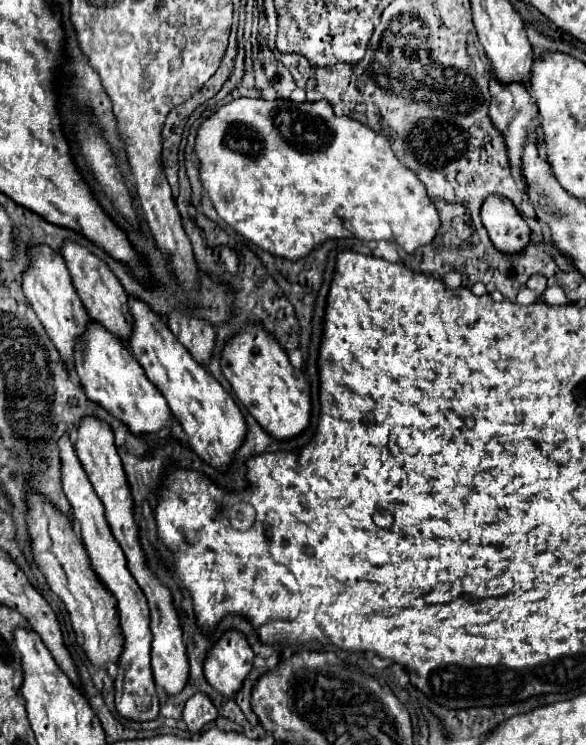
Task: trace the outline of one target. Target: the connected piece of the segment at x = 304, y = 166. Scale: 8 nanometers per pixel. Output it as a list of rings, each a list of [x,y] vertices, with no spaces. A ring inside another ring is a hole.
[[[236,99],[228,105],[224,105],[222,109],[218,109],[210,119],[206,119],[200,129],[198,129],[198,139],[196,139],[196,155],[202,163],[200,167],[200,179],[204,189],[208,191],[218,215],[240,235],[244,235],[246,239],[250,239],[252,243],[256,243],[258,247],[262,247],[264,251],[278,255],[278,257],[288,257],[292,261],[298,261],[300,257],[308,257],[308,253],[312,253],[312,249],[316,249],[316,245],[322,245],[328,239],[360,239],[360,241],[394,241],[396,245],[400,245],[406,253],[414,253],[418,247],[432,243],[438,227],[440,227],[440,219],[436,213],[436,207],[432,205],[430,197],[426,195],[426,187],[424,183],[410,171],[406,169],[392,153],[390,143],[384,135],[372,131],[368,125],[354,121],[350,117],[338,117],[334,115],[332,107],[328,101],[316,101],[316,103],[292,103],[286,99],[278,99],[278,101],[264,101],[264,99]]]

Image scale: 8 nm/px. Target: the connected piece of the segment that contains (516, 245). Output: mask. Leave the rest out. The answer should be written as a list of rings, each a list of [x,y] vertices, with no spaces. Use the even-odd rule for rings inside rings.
[[[488,197],[482,205],[482,223],[494,247],[506,255],[516,255],[530,243],[530,227],[508,199]]]

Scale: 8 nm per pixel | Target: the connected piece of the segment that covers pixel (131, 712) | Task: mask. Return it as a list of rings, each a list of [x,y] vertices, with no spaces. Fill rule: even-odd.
[[[68,437],[60,441],[60,455],[62,455],[62,485],[64,493],[72,505],[74,519],[80,523],[82,531],[82,543],[88,551],[90,565],[94,573],[102,579],[102,585],[114,595],[116,607],[118,607],[118,619],[120,619],[120,631],[124,637],[124,649],[118,661],[118,675],[114,679],[114,689],[116,689],[116,709],[122,717],[134,719],[134,721],[150,721],[158,717],[160,711],[160,697],[154,687],[154,677],[150,669],[150,611],[146,605],[146,597],[142,589],[136,585],[136,579],[126,567],[126,557],[114,539],[112,531],[108,529],[108,523],[104,519],[104,507],[102,501],[98,501],[98,495],[88,481],[82,463],[78,461],[74,453],[74,445]]]

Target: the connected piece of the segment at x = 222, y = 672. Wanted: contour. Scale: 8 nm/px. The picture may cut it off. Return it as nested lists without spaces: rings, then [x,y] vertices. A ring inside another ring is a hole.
[[[230,629],[208,651],[204,659],[204,677],[222,695],[234,697],[252,669],[252,659],[254,653],[246,637]]]

